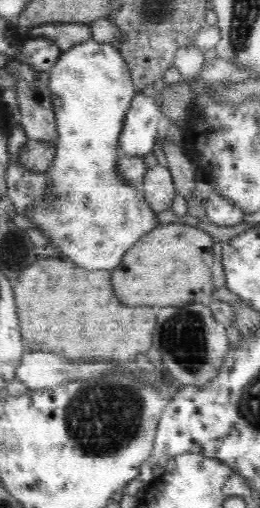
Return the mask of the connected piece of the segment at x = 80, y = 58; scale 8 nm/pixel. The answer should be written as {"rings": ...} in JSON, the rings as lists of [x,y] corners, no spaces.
{"rings":[[[93,39],[86,40],[73,48],[62,51],[56,64],[51,68],[50,73],[49,88],[51,89],[51,96],[53,97],[56,128],[58,129],[54,156],[48,166],[50,167],[48,176],[52,178],[52,202],[34,204],[36,208],[34,208],[34,212],[32,212],[32,222],[34,222],[36,226],[40,226],[40,228],[50,236],[50,242],[60,248],[60,250],[64,252],[64,256],[68,256],[70,261],[76,262],[80,268],[86,268],[86,270],[100,270],[100,268],[112,270],[112,268],[120,266],[123,259],[122,256],[130,251],[134,244],[138,243],[139,240],[142,239],[144,235],[147,235],[153,228],[156,228],[156,214],[152,212],[152,208],[148,201],[146,201],[146,195],[144,195],[142,188],[133,188],[133,186],[128,185],[128,183],[124,183],[124,181],[120,179],[120,175],[115,171],[116,161],[118,156],[120,156],[120,131],[123,130],[126,113],[130,108],[132,99],[138,94],[138,91],[133,84],[130,67],[121,55],[121,51],[115,46],[98,43]]]}

